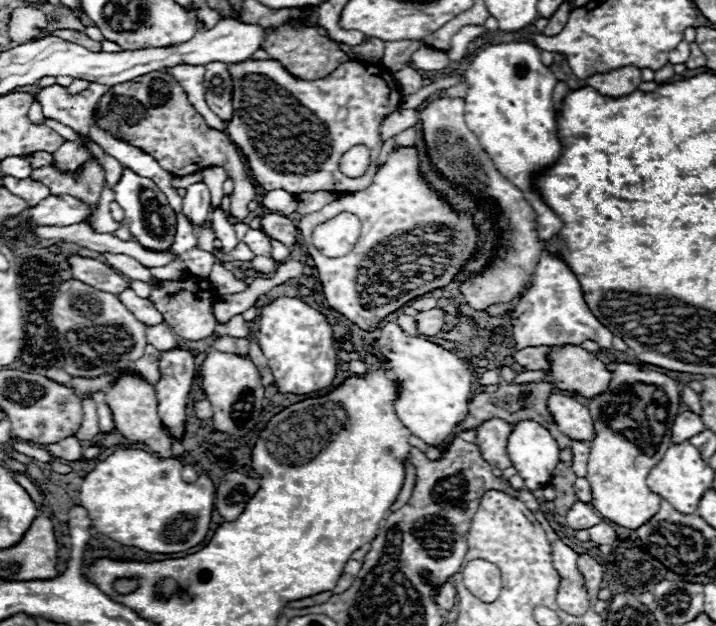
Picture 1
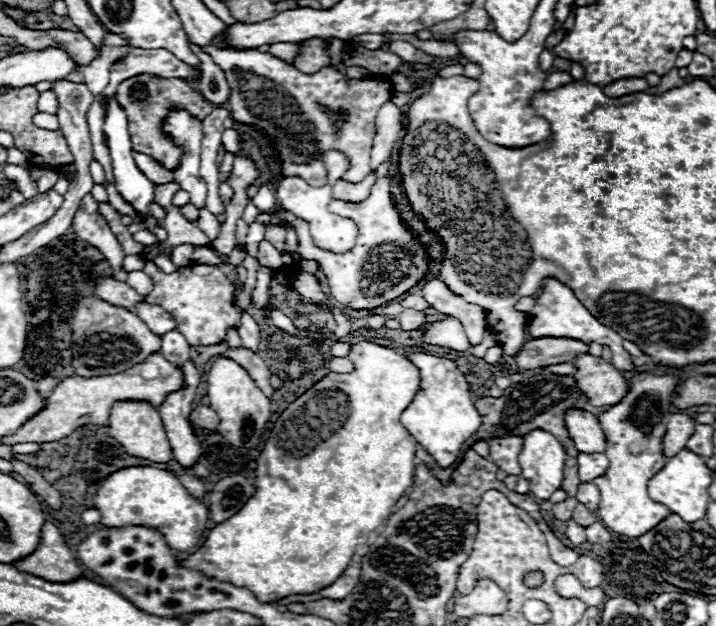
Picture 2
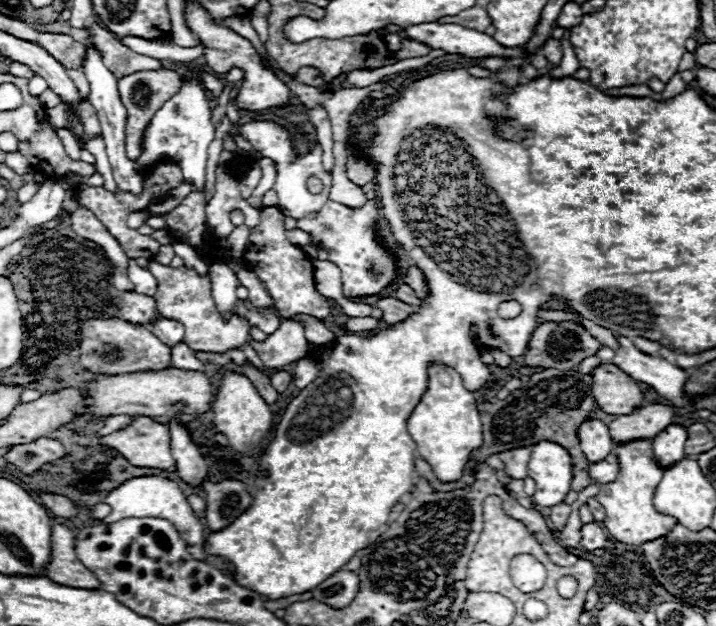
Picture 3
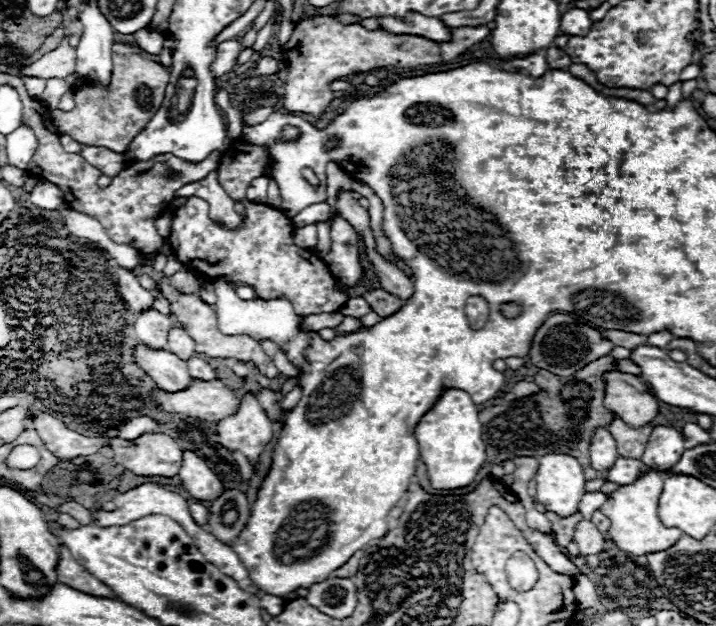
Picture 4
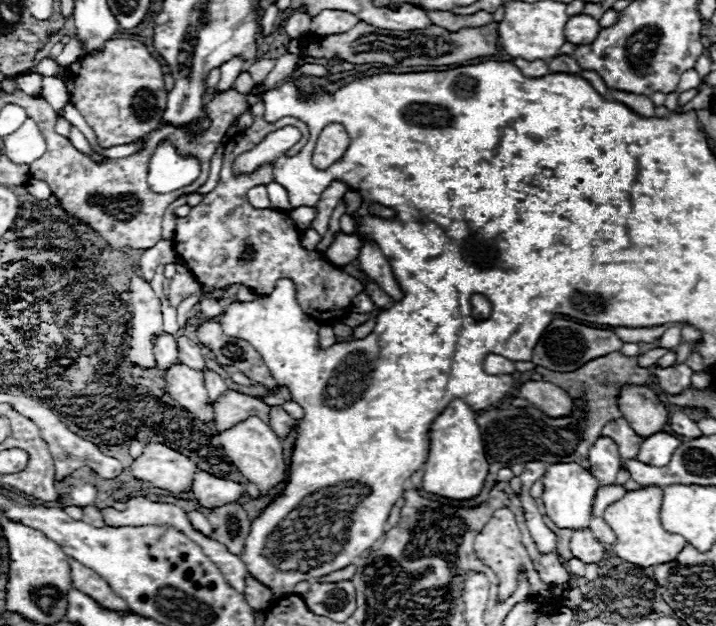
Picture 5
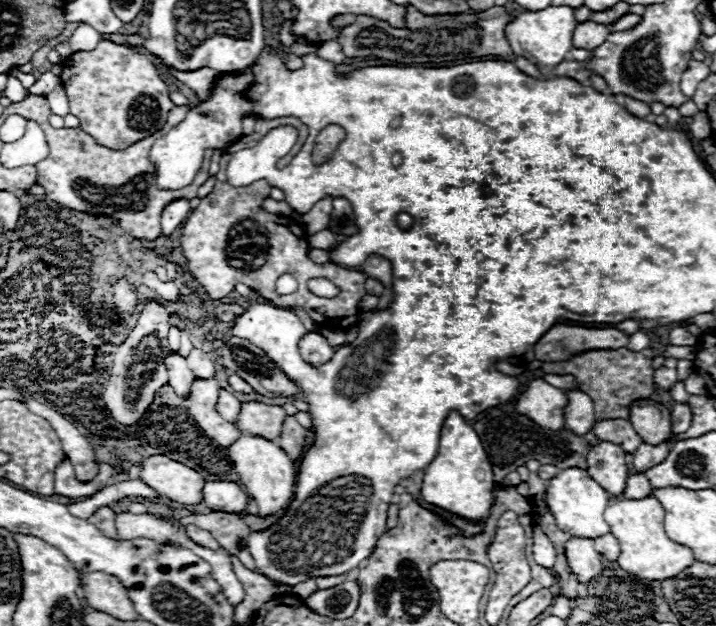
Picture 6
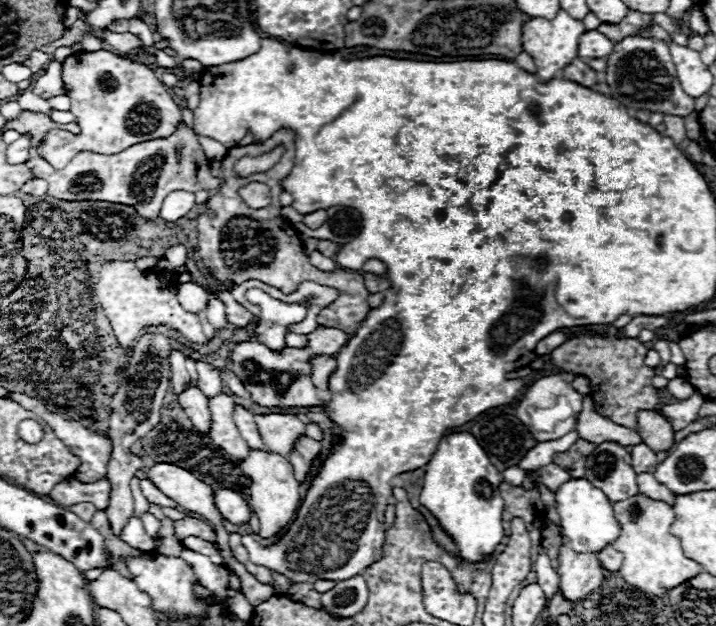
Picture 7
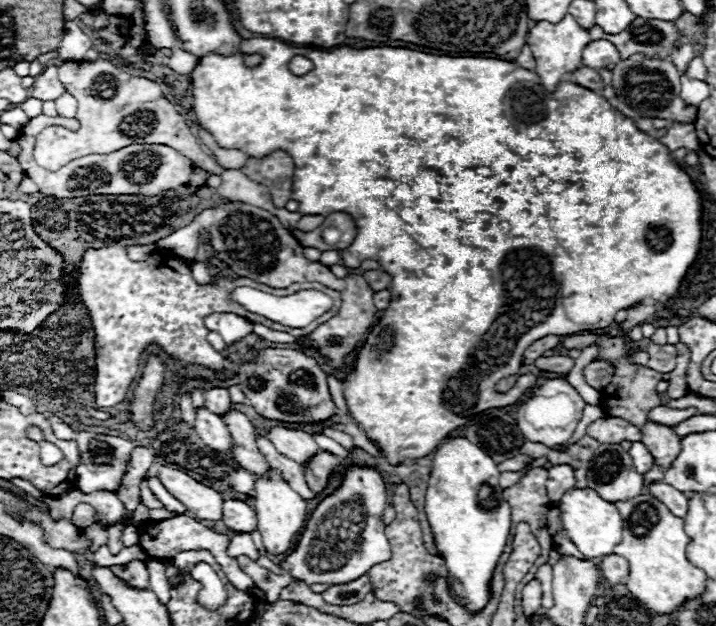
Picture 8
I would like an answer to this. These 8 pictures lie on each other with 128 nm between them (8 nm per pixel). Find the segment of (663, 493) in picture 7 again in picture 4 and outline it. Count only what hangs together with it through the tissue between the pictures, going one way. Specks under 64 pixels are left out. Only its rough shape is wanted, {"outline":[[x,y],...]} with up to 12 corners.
{"outline":[[588,492],[580,500],[580,514],[590,516],[602,508],[608,494]]}

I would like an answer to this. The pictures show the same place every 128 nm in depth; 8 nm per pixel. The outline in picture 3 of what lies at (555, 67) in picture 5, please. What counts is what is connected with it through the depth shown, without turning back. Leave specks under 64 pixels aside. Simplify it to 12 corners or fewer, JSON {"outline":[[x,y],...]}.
{"outline":[[554,38],[544,44],[542,54],[550,64],[562,60],[562,46]]}

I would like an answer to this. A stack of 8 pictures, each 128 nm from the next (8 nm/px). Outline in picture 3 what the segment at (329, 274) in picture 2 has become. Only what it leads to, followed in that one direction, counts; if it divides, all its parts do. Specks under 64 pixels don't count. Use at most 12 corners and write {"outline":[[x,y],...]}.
{"outline":[[328,200],[296,220],[340,268],[344,296],[396,280],[396,256],[376,242],[376,200],[358,210]]}

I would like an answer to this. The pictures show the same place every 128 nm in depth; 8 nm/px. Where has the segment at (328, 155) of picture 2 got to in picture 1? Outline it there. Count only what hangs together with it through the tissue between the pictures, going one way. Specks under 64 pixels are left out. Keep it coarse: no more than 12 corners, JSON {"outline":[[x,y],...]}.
{"outline":[[354,146],[338,160],[346,176],[360,177],[370,166],[366,146]]}

